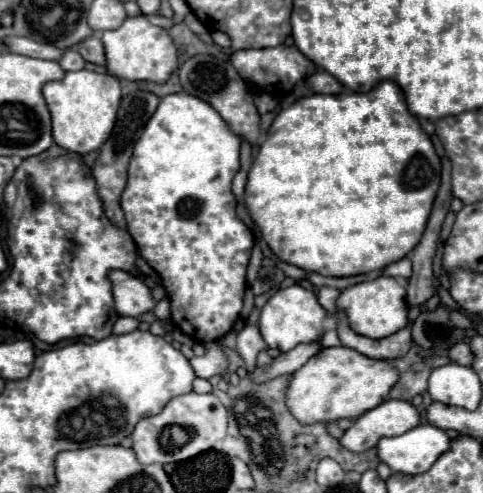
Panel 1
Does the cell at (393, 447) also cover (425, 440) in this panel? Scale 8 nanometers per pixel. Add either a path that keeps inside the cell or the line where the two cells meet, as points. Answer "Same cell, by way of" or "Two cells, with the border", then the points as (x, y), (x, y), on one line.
Same cell, by way of (409, 440)

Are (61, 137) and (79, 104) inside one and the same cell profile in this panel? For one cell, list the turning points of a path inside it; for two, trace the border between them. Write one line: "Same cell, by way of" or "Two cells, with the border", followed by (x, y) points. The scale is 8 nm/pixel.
Same cell, by way of (56, 126)

